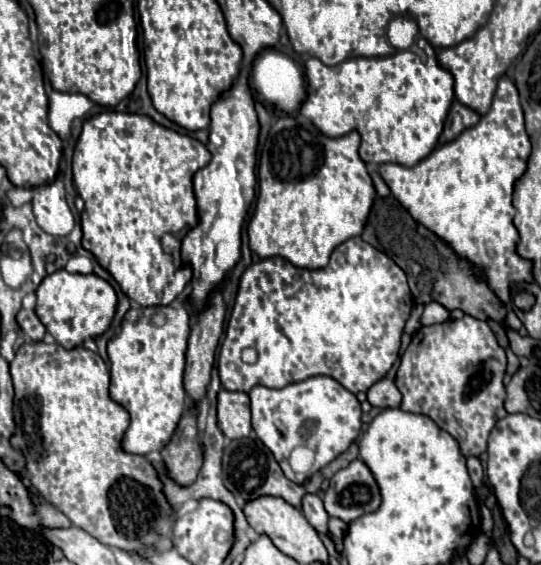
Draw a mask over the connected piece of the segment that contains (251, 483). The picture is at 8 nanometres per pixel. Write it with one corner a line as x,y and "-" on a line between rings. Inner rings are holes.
245,437
245,439
233,439
225,451
223,451
223,483
225,487
233,493
233,497
239,501
239,505
243,505
249,499
257,499
261,495
275,495
275,497
283,497
287,503
299,507
301,505
301,497
305,493
317,493
320,490
321,484
324,480
330,480
333,475
340,469
346,467
352,460
357,458
359,447
354,442
346,452
341,454
331,463
323,467
320,471
315,473
308,482
303,485
289,481
279,463
275,461
273,453
255,437

